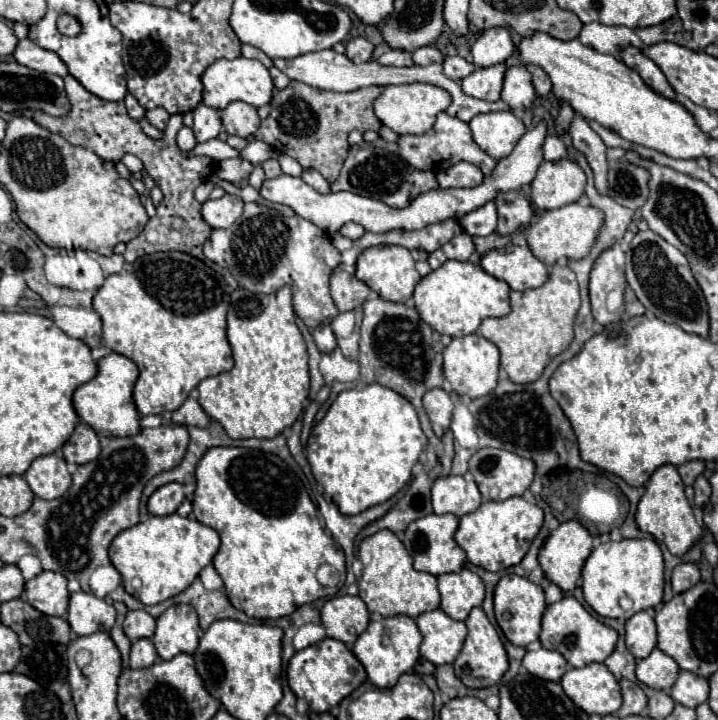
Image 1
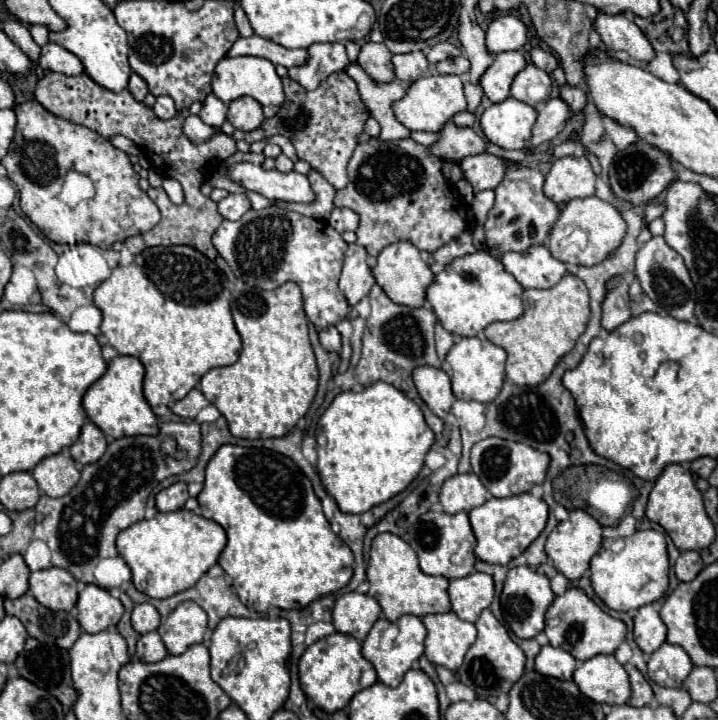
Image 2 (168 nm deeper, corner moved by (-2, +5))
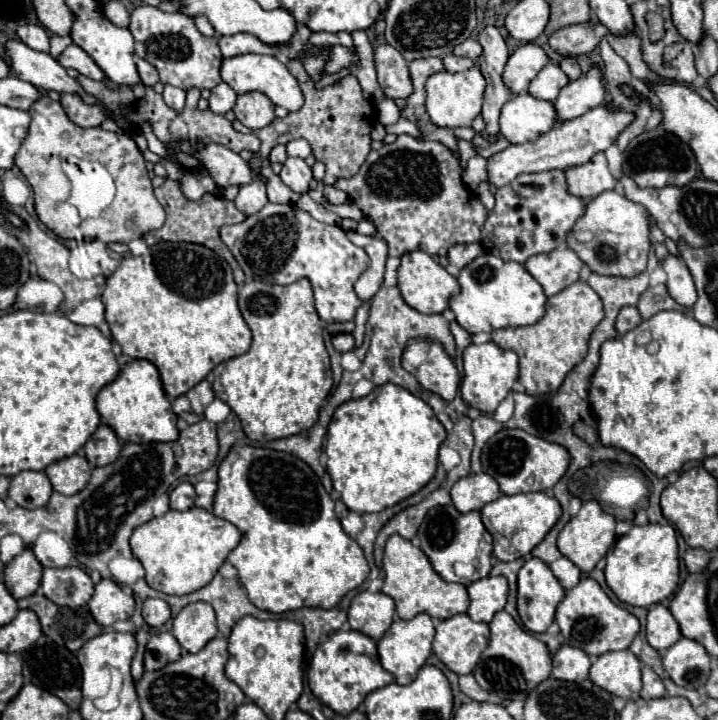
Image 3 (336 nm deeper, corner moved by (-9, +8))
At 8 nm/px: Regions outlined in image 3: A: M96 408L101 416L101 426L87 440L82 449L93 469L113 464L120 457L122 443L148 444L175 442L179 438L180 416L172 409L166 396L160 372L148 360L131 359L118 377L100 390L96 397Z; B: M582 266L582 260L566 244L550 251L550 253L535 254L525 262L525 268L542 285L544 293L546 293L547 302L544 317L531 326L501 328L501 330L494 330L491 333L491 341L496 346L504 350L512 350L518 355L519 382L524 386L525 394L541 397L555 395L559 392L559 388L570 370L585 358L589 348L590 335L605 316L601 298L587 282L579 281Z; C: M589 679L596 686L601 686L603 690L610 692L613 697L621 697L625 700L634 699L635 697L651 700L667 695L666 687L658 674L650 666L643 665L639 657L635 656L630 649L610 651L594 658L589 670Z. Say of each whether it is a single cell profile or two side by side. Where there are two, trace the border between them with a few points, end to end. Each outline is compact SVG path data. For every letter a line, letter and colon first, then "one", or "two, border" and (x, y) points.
A: two, border (101, 423), (106, 424), (122, 442)
B: two, border (578, 281), (574, 281), (547, 297)
C: two, border (643, 665), (640, 672), (642, 686), (638, 693), (639, 696)

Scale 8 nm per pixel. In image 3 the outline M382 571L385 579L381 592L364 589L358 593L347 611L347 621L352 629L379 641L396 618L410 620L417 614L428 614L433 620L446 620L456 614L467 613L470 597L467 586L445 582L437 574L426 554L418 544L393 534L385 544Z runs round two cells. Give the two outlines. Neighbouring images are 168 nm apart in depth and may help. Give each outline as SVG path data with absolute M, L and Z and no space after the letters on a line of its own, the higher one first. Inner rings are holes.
M398 534L390 536L385 544L382 571L385 579L381 591L393 599L396 618L410 620L425 613L433 620L446 620L468 611L470 597L467 586L445 582L414 541L405 540Z
M364 589L351 601L347 621L352 629L379 641L396 619L395 603L383 592Z

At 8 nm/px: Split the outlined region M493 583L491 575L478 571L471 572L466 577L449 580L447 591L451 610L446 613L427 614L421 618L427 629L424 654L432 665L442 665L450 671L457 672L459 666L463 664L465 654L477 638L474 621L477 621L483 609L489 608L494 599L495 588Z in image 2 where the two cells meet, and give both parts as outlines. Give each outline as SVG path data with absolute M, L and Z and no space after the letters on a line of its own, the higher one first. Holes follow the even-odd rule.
M478 571L449 580L447 588L452 613L463 621L477 621L483 609L493 601L495 588L493 577Z
M452 610L431 613L421 618L427 629L424 642L425 657L432 665L442 665L457 672L463 658L477 638L474 622L463 621Z

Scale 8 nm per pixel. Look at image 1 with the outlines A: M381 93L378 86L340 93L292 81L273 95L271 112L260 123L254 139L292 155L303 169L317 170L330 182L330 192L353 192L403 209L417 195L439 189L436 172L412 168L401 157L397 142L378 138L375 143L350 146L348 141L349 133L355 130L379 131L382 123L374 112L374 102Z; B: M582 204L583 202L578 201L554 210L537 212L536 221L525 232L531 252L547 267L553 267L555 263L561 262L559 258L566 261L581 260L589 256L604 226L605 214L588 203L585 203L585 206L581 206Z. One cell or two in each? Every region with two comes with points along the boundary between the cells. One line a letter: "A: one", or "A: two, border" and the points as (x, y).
A: two, border (350, 146), (338, 176), (330, 183)
B: one

